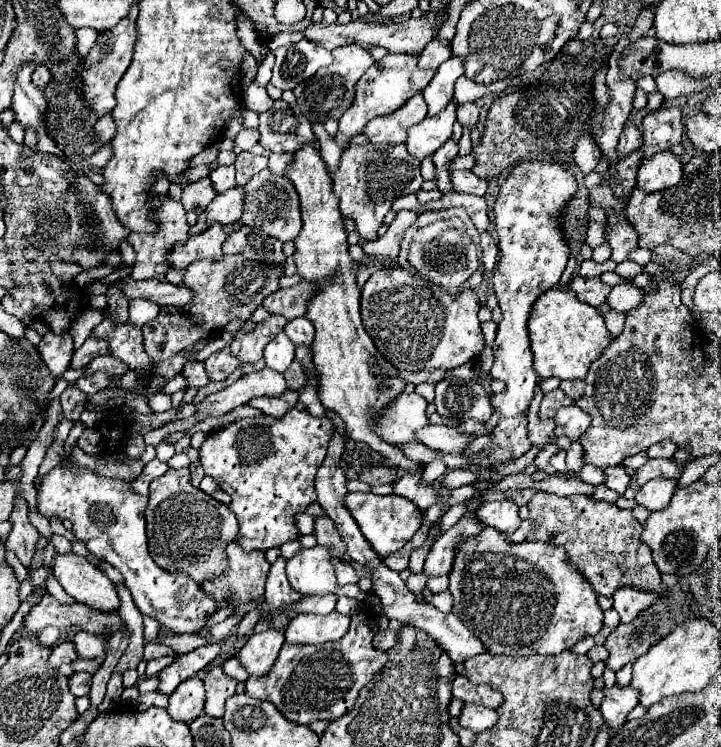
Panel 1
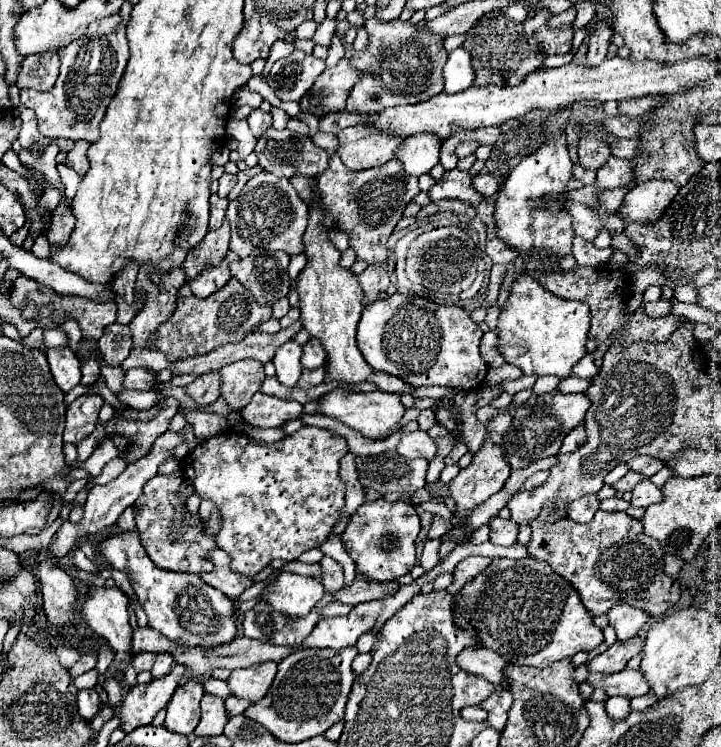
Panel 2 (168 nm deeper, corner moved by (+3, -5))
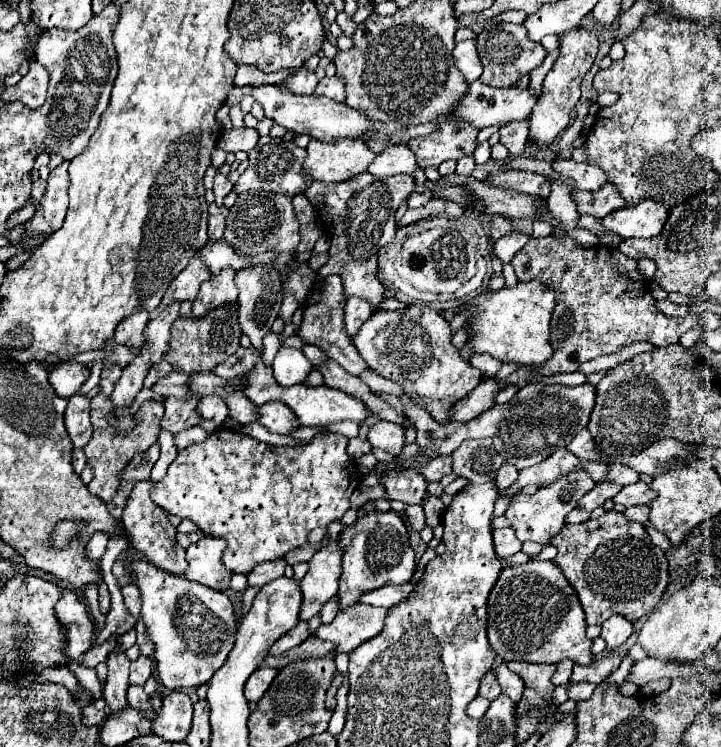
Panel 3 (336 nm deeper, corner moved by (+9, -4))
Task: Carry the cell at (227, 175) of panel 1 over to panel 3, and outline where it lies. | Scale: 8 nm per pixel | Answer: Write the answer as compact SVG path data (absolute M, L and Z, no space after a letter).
M217 173L217 175L215 175L215 181L213 181L215 203L217 203L217 205L221 205L221 203L223 203L223 199L225 199L225 195L227 195L231 189L233 189L233 183L229 181L229 177L227 177L227 175Z

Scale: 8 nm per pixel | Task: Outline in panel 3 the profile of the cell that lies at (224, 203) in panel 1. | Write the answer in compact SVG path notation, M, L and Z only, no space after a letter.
M193 257L189 261L189 265L171 281L171 285L167 287L165 295L163 295L163 301L161 301L161 309L169 303L169 301L193 301L197 291L199 291L199 285L203 281L207 281L211 277L207 265L203 263L201 257Z

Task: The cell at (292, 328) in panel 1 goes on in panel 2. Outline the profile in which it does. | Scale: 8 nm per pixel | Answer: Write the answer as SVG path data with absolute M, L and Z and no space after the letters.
M311 338L311 342L303 346L303 356L301 356L303 368L307 368L307 370L325 368L325 362L327 362L325 348L321 346L321 342L317 342L315 338Z

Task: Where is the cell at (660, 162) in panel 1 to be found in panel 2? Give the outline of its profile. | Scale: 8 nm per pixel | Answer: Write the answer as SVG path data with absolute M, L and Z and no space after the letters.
M671 180L641 182L625 194L623 204L617 208L617 214L625 218L625 224L655 222L667 210L669 202L673 202L677 190L679 188Z

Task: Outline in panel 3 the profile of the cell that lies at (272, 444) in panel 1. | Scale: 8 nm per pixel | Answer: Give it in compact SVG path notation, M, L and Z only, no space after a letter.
M219 429L205 441L193 443L179 451L175 461L169 465L167 475L155 483L151 499L167 513L191 519L209 537L225 539L225 567L233 573L249 575L255 565L281 559L289 551L303 547L313 529L329 527L329 523L343 517L343 513L349 509L351 493L360 486L360 480L349 471L351 457L345 449L347 437L339 433L319 433L309 443L299 443L295 447L273 447L259 443L241 431Z

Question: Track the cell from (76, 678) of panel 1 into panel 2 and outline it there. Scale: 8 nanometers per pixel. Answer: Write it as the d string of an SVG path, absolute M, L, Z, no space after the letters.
M81 690L79 698L77 698L77 706L79 706L79 714L89 722L99 714L99 694L97 690Z

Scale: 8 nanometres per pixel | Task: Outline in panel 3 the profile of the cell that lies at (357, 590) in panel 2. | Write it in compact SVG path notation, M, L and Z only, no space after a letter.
M403 583L403 585L397 585L397 587L389 587L389 585L383 585L379 589L373 589L365 595L359 597L359 601L363 603L369 603L369 605L379 605L379 607L393 607L397 603L401 603L409 593L411 593L413 585L411 583Z

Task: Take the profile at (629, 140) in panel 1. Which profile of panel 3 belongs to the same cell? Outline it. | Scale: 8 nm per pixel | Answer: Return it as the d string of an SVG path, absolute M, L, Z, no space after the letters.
M605 183L597 191L579 191L577 189L571 193L571 197L577 203L581 215L593 215L597 219L603 219L607 213L627 205L623 201L621 193L611 183Z

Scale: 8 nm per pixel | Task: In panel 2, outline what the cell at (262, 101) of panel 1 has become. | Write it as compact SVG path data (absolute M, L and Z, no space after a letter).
M259 108L253 110L253 114L249 116L249 126L251 126L251 132L255 138L261 138L265 134L265 130L271 126L271 114L265 114L261 112Z

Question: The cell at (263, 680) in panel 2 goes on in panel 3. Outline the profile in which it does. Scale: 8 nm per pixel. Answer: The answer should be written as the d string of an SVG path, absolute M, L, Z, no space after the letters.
M271 667L255 669L255 673L251 673L251 677L247 679L247 685L245 685L247 701L257 703L263 697L263 693L267 691L267 687L271 685L271 681L275 679L275 675L277 675L277 669L271 669Z

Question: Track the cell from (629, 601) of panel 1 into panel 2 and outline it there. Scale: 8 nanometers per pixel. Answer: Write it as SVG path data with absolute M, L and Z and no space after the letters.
M617 604L609 610L607 614L609 624L615 628L617 638L621 642L637 636L637 632L643 628L643 624L647 622L647 614L629 606L629 604Z

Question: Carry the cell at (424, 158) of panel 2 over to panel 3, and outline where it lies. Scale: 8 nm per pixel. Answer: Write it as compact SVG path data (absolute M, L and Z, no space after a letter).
M391 145L375 157L371 169L367 171L377 177L391 177L395 173L415 175L417 167L417 157L407 145Z

